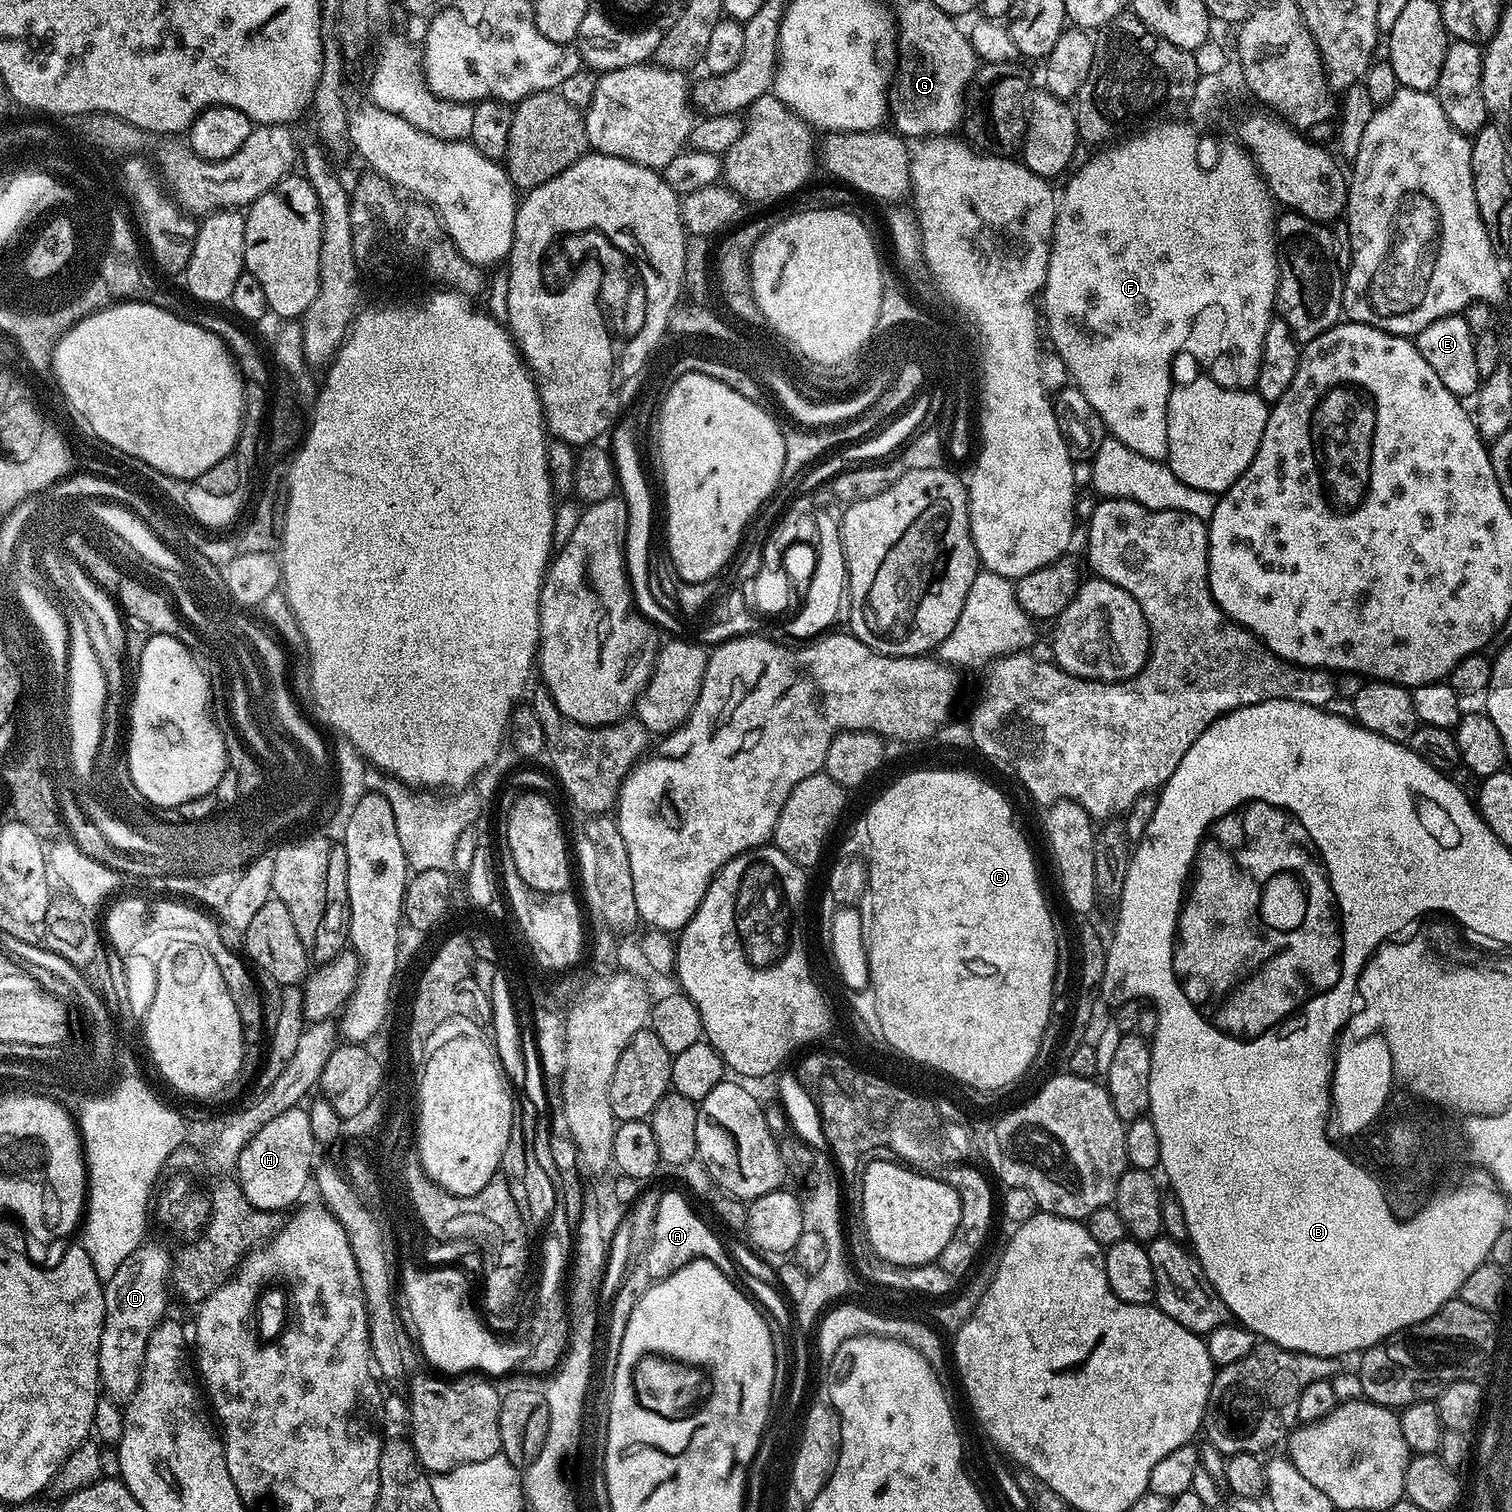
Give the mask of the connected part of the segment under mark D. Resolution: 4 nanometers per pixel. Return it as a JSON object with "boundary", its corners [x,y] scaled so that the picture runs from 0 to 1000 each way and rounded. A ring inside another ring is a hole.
{"boundary":[[[96,821],[78,837],[75,845],[69,849],[69,876],[65,893],[65,906],[68,923],[75,927],[87,926],[93,916],[93,901],[95,900],[99,882],[109,872],[112,854],[112,831],[108,825]]]}

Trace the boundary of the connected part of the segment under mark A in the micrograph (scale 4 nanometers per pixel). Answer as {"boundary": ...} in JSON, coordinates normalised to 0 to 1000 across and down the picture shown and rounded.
{"boundary":[[[437,788],[435,795],[434,808],[432,808],[431,822],[427,829],[429,830],[429,841],[431,841],[431,847],[440,847],[444,841],[448,841],[451,837],[454,837],[457,833],[468,833],[480,845],[485,848],[490,846],[491,842],[487,834],[481,831],[479,823],[463,808],[463,804],[455,797],[455,794],[450,788]]]}

